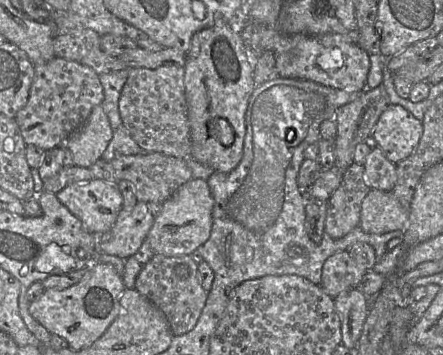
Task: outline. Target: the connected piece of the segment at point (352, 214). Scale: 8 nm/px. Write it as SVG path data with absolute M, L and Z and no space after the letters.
M353 162L327 201L325 232L340 239L360 226L361 204L371 188L364 181L364 167Z

